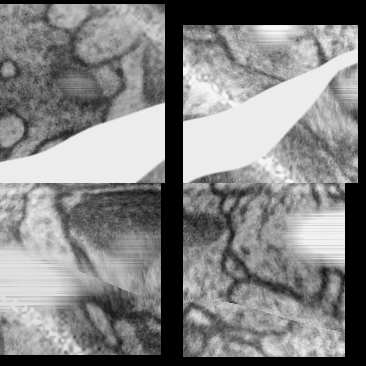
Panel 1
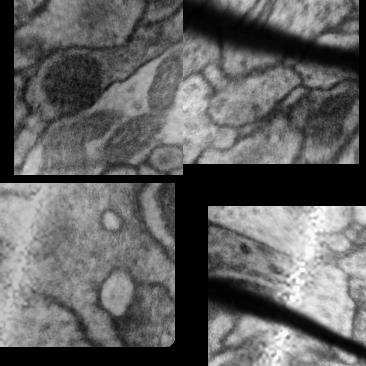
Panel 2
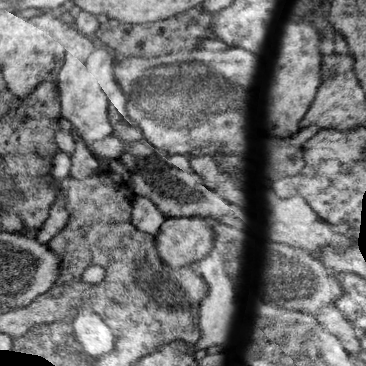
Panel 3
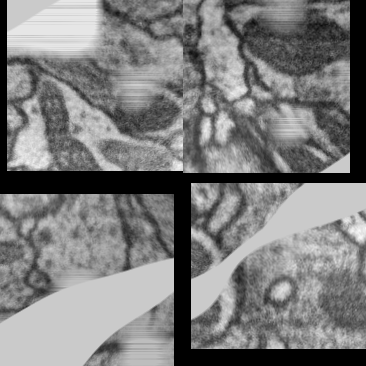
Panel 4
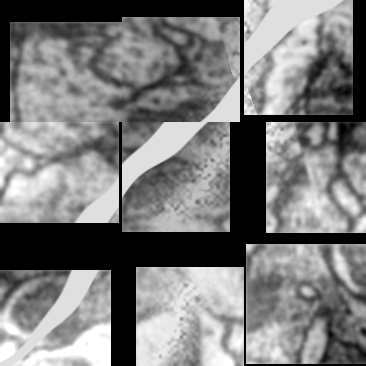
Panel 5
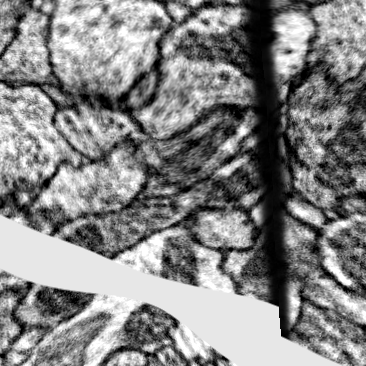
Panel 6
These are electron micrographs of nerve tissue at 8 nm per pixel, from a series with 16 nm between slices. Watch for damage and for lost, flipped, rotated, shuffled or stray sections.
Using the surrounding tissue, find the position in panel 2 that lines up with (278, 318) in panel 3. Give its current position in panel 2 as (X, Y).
(79, 119)

